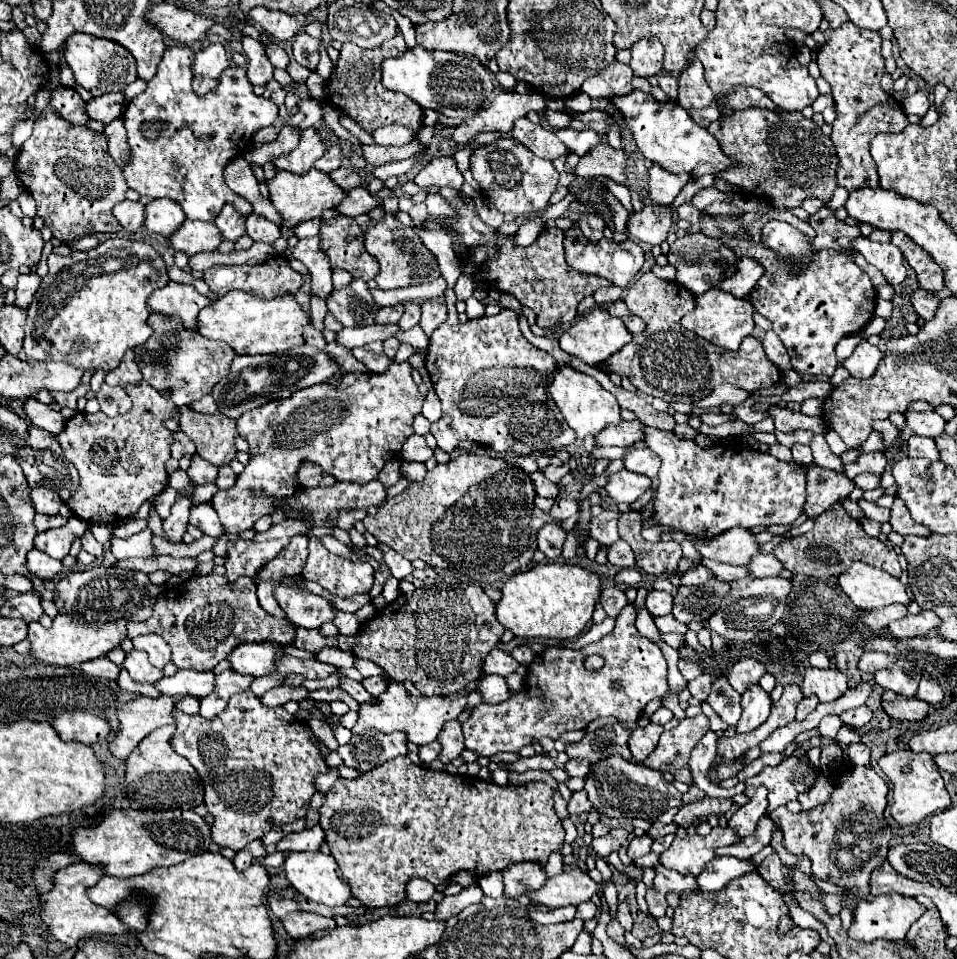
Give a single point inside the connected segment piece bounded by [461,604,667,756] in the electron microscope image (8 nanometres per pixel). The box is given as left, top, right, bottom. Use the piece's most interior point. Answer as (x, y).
(560, 695)

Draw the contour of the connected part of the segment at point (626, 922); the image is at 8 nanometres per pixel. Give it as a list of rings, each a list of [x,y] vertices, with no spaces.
[[[619,902],[615,918],[619,920],[619,924],[621,924],[625,930],[631,930],[631,926],[633,926],[633,920],[631,920],[631,914],[629,914],[629,904],[627,904],[627,902]]]

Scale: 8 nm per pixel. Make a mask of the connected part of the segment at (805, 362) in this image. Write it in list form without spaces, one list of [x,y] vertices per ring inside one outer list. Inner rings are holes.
[[[777,210],[763,214],[755,224],[743,224],[741,214],[729,214],[729,216],[717,214],[713,218],[703,218],[701,232],[709,238],[721,240],[727,248],[735,252],[737,258],[749,256],[765,268],[765,274],[751,288],[747,300],[755,306],[755,310],[761,316],[773,322],[773,330],[785,344],[791,356],[791,364],[797,372],[829,378],[829,374],[833,374],[837,368],[837,356],[835,356],[837,342],[849,334],[861,332],[865,324],[873,318],[875,298],[877,298],[875,288],[869,282],[869,276],[849,256],[843,256],[841,252],[829,248],[819,250],[813,262],[809,264],[809,268],[803,270],[799,276],[791,276],[783,266],[779,266],[775,254],[761,244],[761,226],[769,220],[783,220],[795,226],[809,240],[815,238],[815,230],[807,222],[799,220],[791,212],[777,212]],[[723,220],[737,220],[741,228],[749,232],[751,240],[739,240],[733,238],[731,234],[725,234],[721,228]]]

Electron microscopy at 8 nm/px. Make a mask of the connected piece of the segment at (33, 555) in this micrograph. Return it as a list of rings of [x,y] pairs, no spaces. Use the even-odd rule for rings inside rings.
[[[33,548],[27,554],[27,570],[41,580],[53,580],[61,572],[61,568],[63,568],[61,560],[53,560],[43,552],[39,552],[37,548]]]

